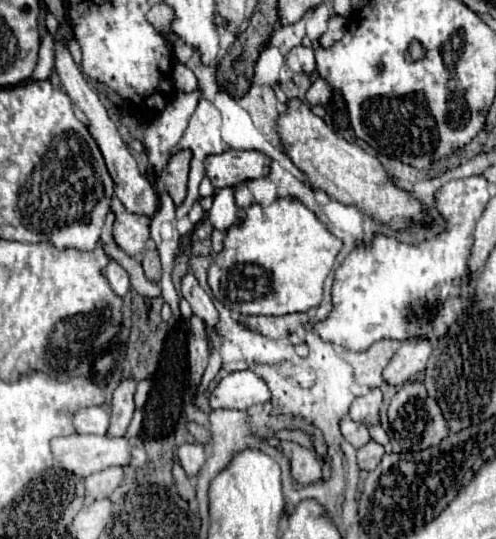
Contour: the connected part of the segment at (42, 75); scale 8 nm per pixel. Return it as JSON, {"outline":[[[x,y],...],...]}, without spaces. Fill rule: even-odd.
{"outline":[[[45,32],[45,36],[41,38],[41,50],[39,50],[39,64],[37,70],[33,72],[33,80],[47,80],[51,70],[53,70],[53,36],[49,32]]]}

